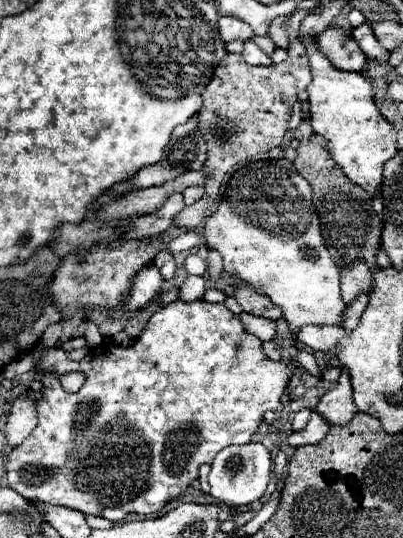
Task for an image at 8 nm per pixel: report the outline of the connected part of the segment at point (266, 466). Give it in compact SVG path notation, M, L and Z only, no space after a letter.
M244 443L244 445L228 445L224 447L212 461L210 469L210 495L224 505L248 505L258 501L270 481L272 473L272 457L270 451L262 443Z

